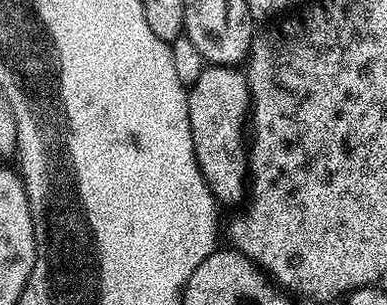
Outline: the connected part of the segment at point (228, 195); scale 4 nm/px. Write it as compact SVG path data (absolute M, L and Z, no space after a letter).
M204 66L201 77L190 83L187 97L193 149L208 189L220 204L242 204L249 187L245 132L251 113L251 90L246 74L239 67Z

